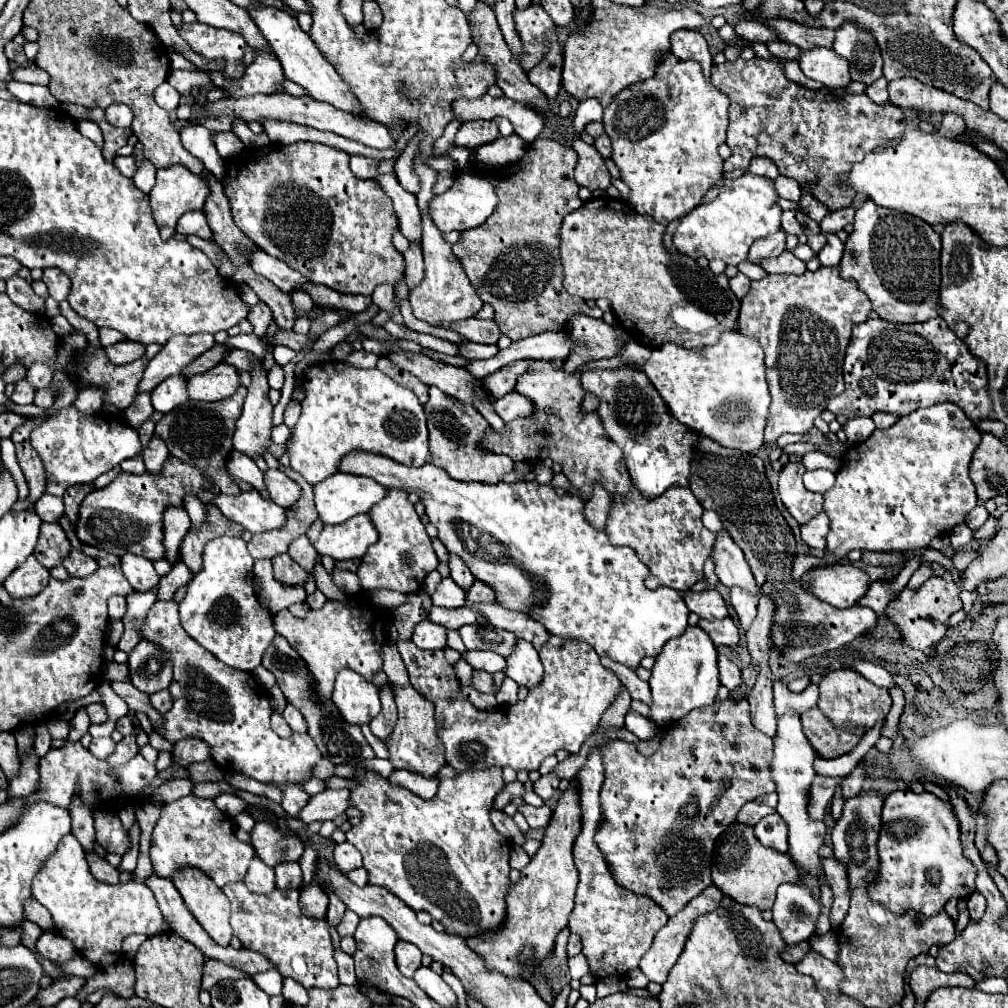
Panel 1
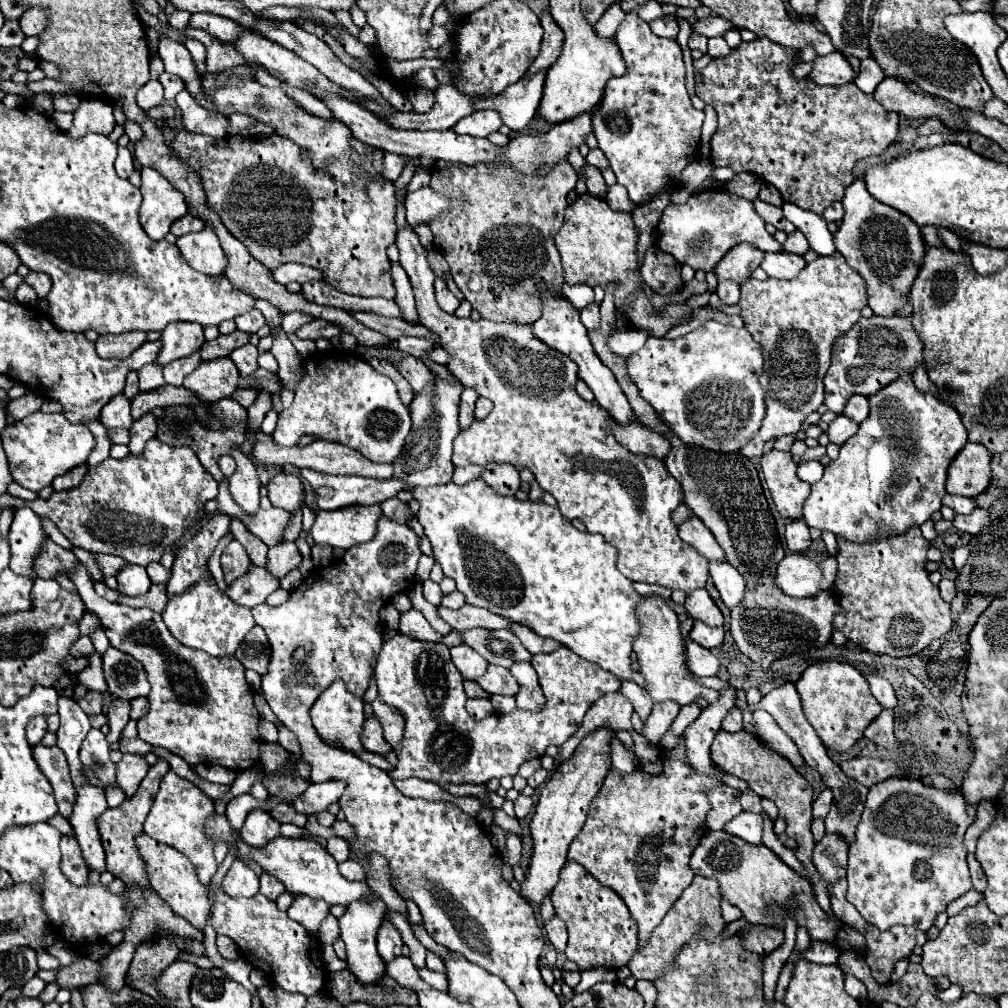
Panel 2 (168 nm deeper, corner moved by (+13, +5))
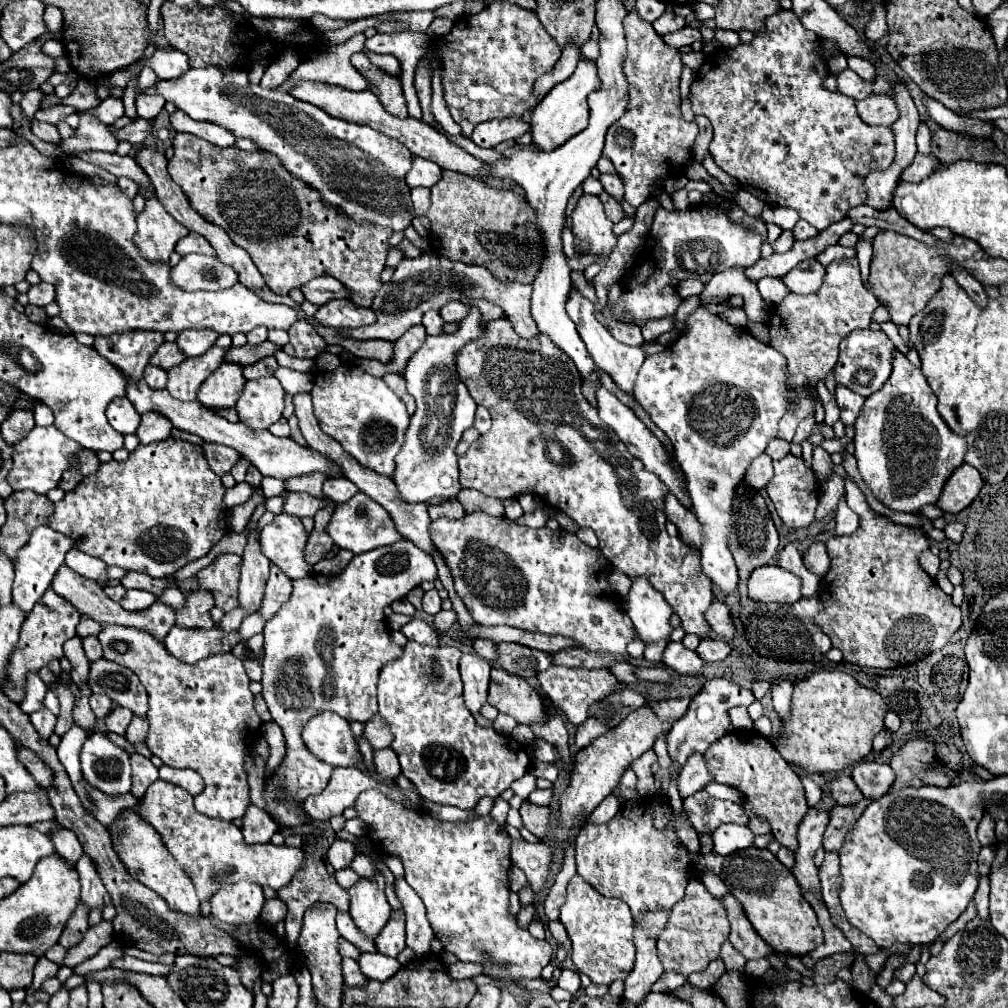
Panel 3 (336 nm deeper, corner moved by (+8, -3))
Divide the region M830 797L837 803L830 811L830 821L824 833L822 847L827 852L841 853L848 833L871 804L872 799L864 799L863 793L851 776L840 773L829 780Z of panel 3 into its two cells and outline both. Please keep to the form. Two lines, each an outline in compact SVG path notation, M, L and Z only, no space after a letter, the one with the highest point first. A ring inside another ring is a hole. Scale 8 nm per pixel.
M840 773L839 776L829 780L830 797L834 799L837 806L850 807L856 803L862 802L864 799L863 793L853 781L851 776L845 776Z
M863 799L855 806L841 807L835 806L830 811L830 821L824 833L822 847L827 852L841 853L844 841L848 833L851 833L853 825L863 815L863 811L871 804L872 799Z

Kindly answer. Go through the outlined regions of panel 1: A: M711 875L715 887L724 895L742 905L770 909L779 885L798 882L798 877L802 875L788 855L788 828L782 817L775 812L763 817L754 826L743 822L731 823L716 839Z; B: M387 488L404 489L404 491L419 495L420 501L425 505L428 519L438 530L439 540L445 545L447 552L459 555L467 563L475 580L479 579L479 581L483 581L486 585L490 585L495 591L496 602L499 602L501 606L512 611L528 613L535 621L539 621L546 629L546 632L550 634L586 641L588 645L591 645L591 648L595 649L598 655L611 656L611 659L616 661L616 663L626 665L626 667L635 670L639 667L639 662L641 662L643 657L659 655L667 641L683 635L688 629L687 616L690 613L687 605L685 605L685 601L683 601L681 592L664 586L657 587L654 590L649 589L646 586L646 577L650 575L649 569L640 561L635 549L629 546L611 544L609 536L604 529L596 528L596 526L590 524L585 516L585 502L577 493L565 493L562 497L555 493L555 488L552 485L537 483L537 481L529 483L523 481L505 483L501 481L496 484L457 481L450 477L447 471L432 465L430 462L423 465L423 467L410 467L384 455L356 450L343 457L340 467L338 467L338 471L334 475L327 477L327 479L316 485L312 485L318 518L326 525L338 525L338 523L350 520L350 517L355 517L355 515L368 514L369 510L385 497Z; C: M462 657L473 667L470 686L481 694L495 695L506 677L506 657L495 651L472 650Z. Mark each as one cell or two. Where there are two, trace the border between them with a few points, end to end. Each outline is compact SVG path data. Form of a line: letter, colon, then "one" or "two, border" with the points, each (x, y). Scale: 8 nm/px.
A: two, border (754, 826), (754, 834), (763, 844), (787, 854)
B: two, border (338, 470), (370, 476), (386, 488)
C: two, border (474, 670), (489, 672), (504, 672)

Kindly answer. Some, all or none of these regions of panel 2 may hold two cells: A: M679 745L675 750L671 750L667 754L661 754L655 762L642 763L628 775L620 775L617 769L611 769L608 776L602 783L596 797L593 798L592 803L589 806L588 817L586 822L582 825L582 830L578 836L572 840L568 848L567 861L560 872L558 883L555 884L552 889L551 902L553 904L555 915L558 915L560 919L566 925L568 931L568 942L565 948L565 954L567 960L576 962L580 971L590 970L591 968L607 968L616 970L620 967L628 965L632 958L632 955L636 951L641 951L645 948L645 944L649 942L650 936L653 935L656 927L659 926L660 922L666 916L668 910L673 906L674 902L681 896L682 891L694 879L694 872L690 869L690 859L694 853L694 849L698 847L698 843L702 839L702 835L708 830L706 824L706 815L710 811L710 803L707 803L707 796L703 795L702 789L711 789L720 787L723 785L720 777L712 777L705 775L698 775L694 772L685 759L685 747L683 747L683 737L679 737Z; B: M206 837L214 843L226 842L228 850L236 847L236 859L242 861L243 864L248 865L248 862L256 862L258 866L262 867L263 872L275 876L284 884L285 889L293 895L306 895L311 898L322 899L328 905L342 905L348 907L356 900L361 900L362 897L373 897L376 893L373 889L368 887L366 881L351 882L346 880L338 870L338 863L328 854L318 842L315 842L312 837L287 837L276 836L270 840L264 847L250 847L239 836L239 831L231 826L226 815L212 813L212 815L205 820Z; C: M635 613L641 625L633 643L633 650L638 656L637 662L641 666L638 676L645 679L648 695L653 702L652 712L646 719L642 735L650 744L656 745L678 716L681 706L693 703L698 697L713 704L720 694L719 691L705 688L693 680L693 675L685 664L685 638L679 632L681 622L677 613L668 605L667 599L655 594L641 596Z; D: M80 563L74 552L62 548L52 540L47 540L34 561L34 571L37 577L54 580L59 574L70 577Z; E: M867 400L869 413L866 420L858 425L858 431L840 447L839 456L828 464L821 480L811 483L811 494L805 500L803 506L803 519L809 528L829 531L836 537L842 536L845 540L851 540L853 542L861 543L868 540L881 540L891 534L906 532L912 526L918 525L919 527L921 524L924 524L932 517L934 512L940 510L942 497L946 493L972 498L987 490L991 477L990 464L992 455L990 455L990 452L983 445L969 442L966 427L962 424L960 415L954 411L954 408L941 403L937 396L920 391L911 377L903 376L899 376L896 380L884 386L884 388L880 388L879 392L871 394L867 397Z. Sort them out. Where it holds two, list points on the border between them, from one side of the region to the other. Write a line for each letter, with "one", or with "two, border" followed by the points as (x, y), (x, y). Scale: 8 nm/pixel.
A: two, border (567, 861), (573, 860), (579, 863), (621, 899), (637, 928), (637, 950)
B: one
C: two, border (653, 703), (673, 699), (681, 705)
D: one
E: two, border (968, 440), (955, 454), (947, 467), (944, 485), (946, 492)

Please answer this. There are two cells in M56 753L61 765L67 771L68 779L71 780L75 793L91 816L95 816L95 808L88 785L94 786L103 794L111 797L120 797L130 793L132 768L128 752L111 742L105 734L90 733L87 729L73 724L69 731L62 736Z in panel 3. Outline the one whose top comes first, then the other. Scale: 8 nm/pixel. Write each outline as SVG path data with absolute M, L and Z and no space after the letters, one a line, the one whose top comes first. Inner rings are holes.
M71 725L69 731L62 736L60 744L56 749L61 765L67 771L68 779L71 780L75 793L81 799L83 807L91 816L95 816L94 802L88 791L88 782L85 781L80 764L80 752L83 744L87 741L90 732L87 729Z
M90 733L80 752L80 764L88 785L94 786L103 794L120 797L130 793L132 768L128 752L111 742L105 734Z

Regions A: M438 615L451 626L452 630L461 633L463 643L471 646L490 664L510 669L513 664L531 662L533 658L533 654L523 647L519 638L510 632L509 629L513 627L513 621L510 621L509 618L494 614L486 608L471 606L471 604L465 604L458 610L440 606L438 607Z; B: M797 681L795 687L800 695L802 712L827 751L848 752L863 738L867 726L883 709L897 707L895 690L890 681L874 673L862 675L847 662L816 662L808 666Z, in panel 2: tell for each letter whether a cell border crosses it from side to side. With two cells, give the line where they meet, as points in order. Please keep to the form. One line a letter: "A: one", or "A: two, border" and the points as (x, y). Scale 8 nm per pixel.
A: two, border (508, 629), (474, 627), (465, 629), (461, 633)
B: two, border (865, 675), (865, 680), (873, 698), (883, 708)

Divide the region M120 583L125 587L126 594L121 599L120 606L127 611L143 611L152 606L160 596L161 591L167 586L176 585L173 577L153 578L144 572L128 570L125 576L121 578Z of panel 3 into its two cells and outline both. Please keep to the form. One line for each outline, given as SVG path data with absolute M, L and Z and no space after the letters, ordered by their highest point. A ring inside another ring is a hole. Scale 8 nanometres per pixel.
M128 570L121 578L120 583L125 589L141 589L152 592L152 595L160 596L161 591L167 586L176 585L173 577L153 578L144 572Z
M126 589L120 606L127 611L143 611L152 606L157 599L158 597L152 595L152 592L141 589Z

